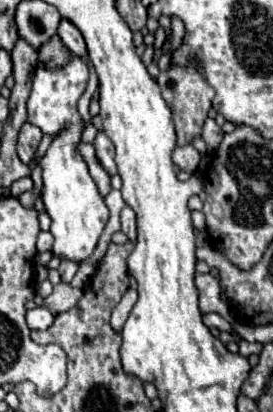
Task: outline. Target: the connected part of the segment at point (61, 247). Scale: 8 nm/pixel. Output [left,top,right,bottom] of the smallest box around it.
[28,57,108,263]

